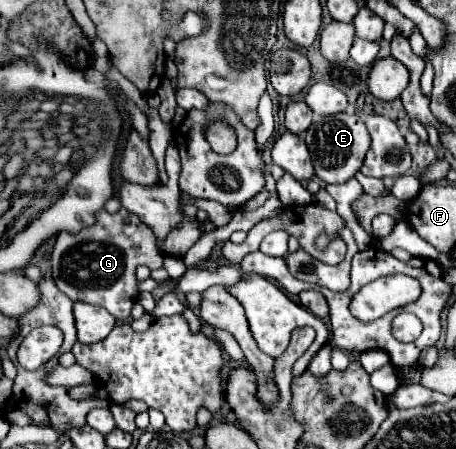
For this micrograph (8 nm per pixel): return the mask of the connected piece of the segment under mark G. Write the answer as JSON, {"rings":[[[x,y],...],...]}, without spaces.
{"rings":[[[121,209],[117,213],[101,211],[97,223],[77,235],[59,233],[51,253],[51,275],[61,293],[71,301],[105,307],[117,321],[127,321],[137,299],[135,269],[139,265],[161,267],[163,253],[153,231],[137,215]]]}

